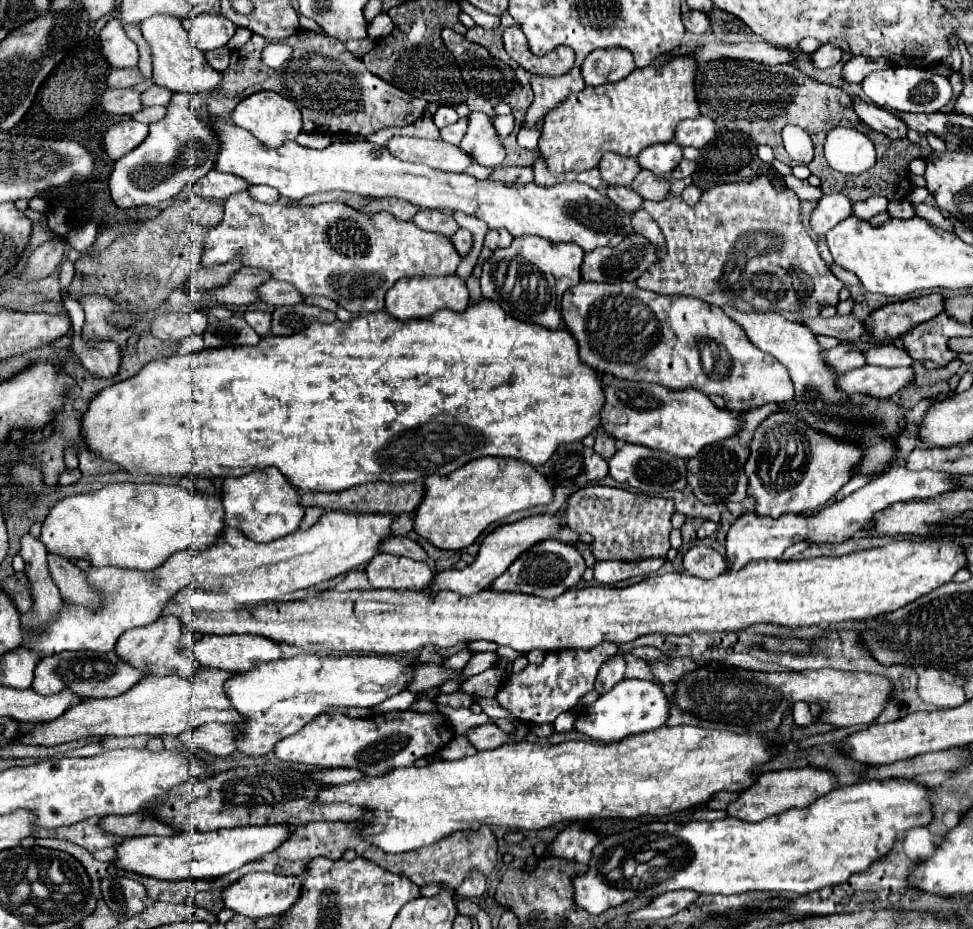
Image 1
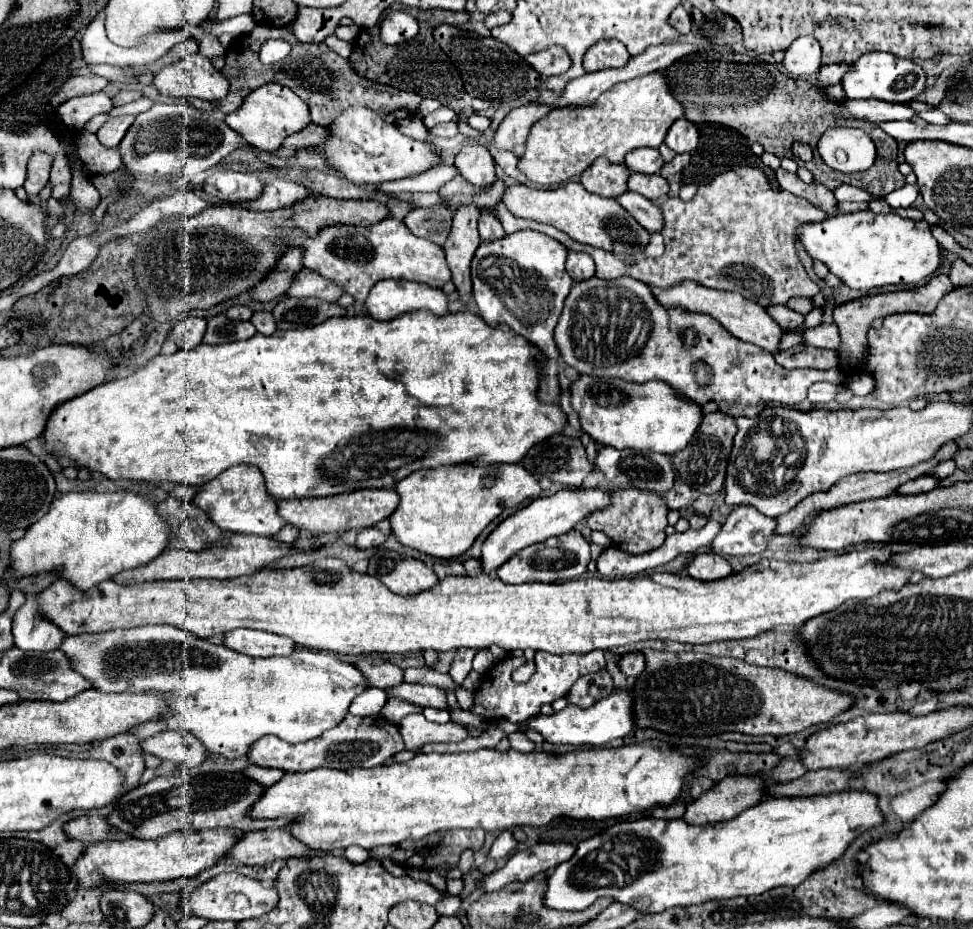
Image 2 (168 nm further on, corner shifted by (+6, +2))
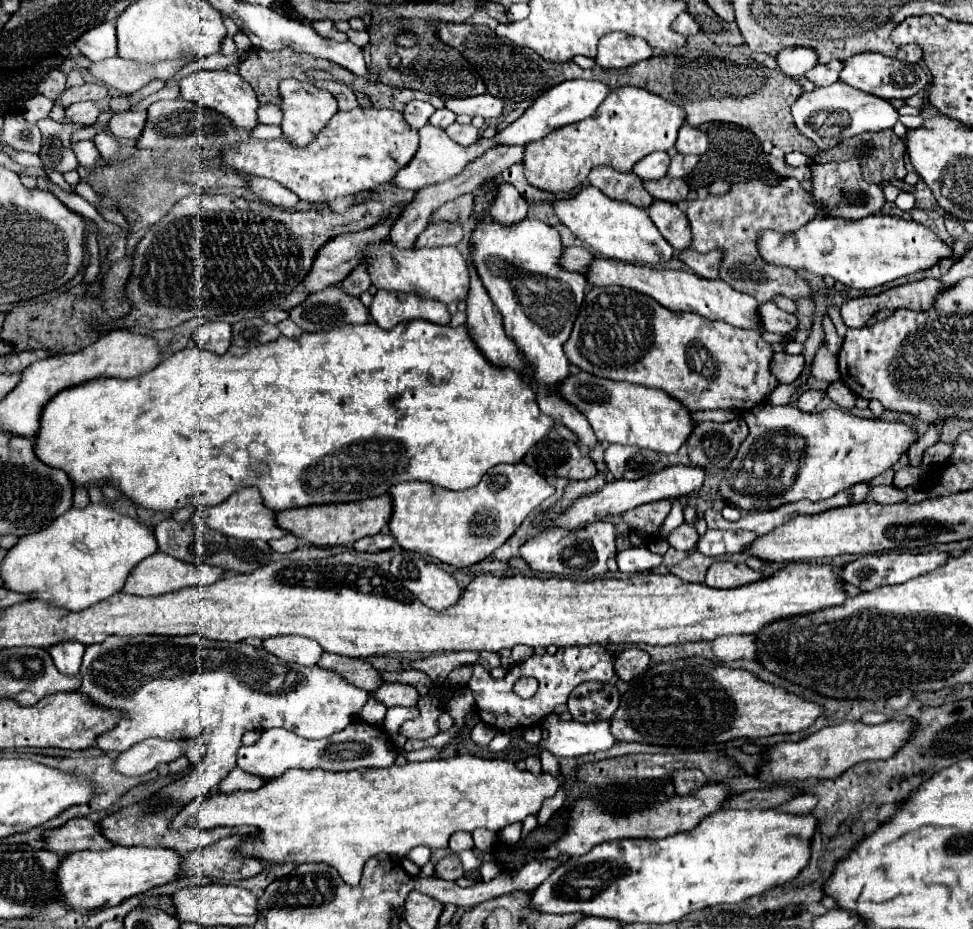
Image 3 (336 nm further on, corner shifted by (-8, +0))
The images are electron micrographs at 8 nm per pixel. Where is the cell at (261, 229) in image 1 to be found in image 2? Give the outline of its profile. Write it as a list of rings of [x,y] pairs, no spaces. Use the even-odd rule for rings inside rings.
[[[386,218],[374,226],[330,226],[318,232],[316,238],[306,238],[300,230],[282,230],[290,236],[290,248],[304,248],[304,266],[316,270],[324,278],[332,280],[348,294],[352,294],[360,304],[366,300],[370,288],[378,280],[404,278],[428,284],[432,288],[442,288],[450,280],[450,268],[444,258],[444,248],[416,238],[400,220]]]

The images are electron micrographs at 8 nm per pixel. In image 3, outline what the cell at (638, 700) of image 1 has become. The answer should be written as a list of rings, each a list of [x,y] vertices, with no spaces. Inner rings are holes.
[[[550,714],[540,722],[540,728],[548,732],[548,740],[540,742],[542,748],[550,750],[556,758],[560,756],[584,756],[590,752],[608,750],[616,744],[610,730],[610,720],[578,722],[562,720],[558,714]]]

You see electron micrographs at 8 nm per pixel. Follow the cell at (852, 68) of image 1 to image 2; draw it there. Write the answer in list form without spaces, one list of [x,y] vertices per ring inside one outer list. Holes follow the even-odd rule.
[[[826,64],[820,66],[816,80],[820,86],[830,86],[830,84],[838,84],[842,80],[842,76],[848,72],[848,64]]]

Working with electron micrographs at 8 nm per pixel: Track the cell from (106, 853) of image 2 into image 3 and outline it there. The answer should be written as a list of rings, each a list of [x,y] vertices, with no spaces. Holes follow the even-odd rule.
[[[114,846],[110,850],[82,850],[68,854],[60,864],[60,888],[64,888],[64,902],[76,912],[118,904],[130,896],[142,894],[150,888],[174,882],[180,878],[184,856],[172,848],[146,846]]]

